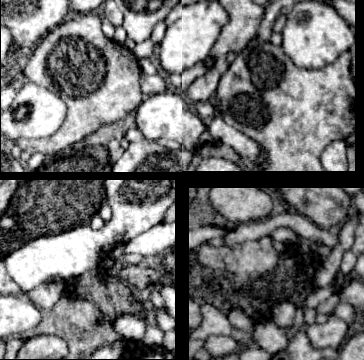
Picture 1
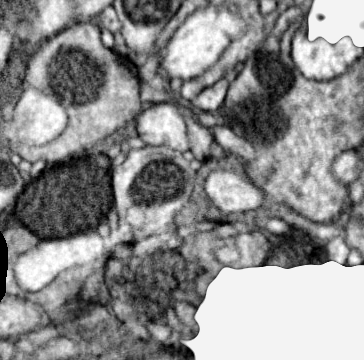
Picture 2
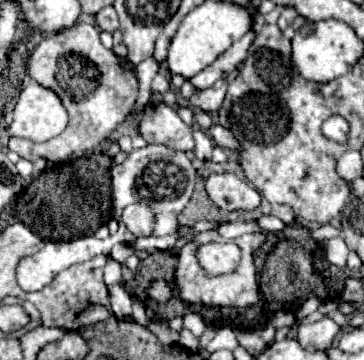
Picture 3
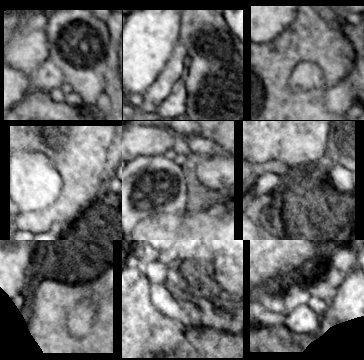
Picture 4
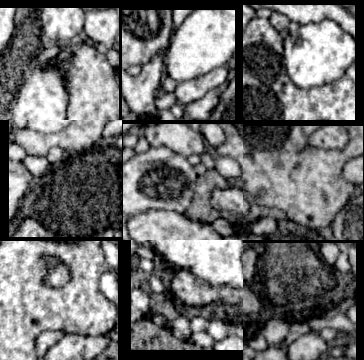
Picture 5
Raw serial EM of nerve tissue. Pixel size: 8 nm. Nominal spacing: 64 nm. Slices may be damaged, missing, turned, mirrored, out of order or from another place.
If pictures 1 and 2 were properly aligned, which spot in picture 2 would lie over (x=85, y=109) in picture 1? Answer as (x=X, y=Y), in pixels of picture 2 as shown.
(x=85, y=118)

